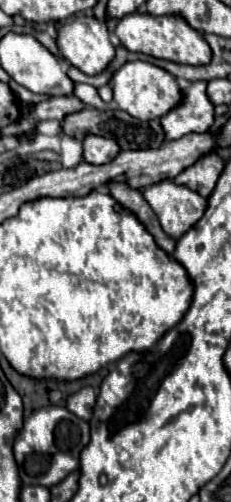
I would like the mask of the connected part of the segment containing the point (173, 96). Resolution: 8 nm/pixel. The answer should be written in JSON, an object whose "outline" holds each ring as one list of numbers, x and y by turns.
{"outline":[[141,60,127,62,125,66,121,66,111,80,111,88,113,88,115,104,133,118,141,118,141,120,161,118,183,100,183,90,167,70,161,70,159,66]]}

